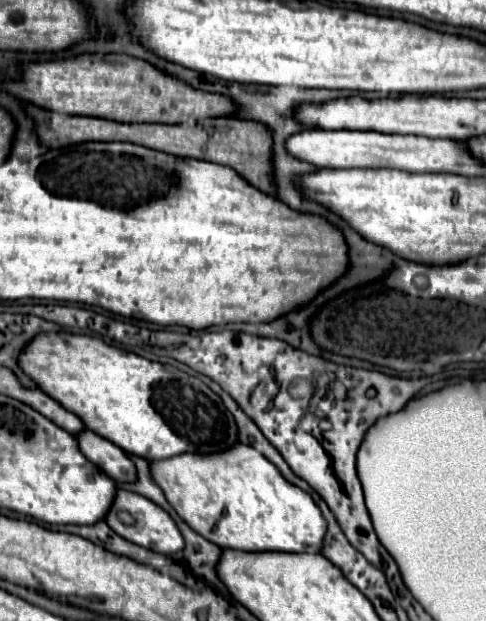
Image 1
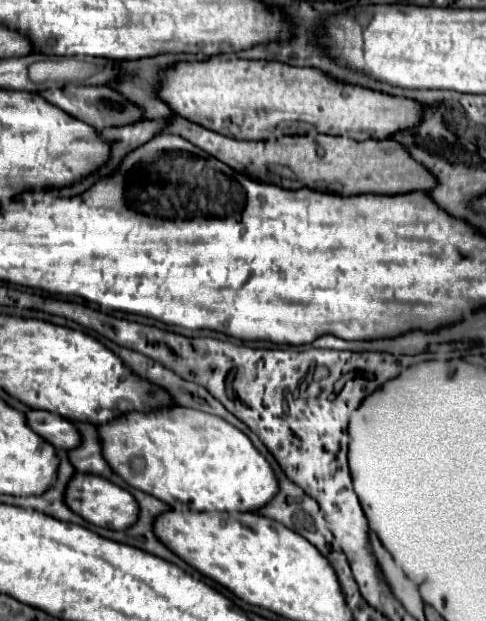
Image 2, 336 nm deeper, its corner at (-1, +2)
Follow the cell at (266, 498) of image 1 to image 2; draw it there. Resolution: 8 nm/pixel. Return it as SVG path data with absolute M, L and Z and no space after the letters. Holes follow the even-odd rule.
M176 406L172 412L156 412L156 416L128 416L128 420L120 420L120 424L100 428L100 438L104 440L104 456L108 456L112 470L130 486L156 496L170 508L178 508L178 502L186 502L198 512L258 512L280 492L272 466L254 448L250 438L226 420L206 412ZM132 458L144 460L142 472L132 468Z

